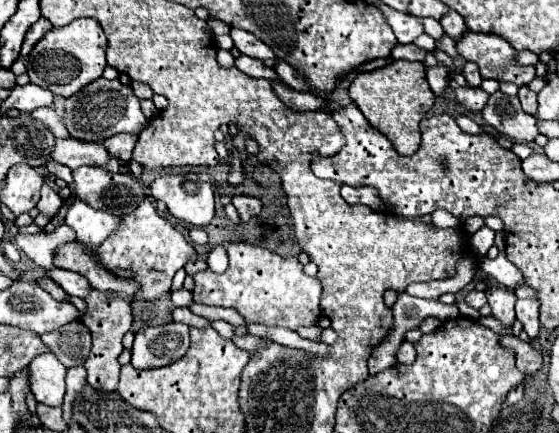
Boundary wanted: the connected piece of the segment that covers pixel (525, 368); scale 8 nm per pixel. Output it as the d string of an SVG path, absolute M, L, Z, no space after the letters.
M500 334L500 346L514 350L516 354L516 368L522 370L524 374L534 374L542 366L542 354L534 350L530 344L522 342L514 334Z

